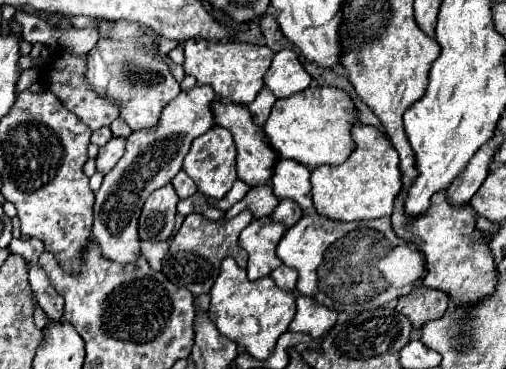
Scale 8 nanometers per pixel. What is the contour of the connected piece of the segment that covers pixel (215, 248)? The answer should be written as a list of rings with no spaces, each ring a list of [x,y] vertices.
[[[244,210],[240,216],[232,218],[232,220],[208,220],[202,214],[190,214],[186,216],[184,224],[180,226],[178,234],[172,238],[170,250],[162,262],[162,272],[164,276],[176,284],[182,286],[186,290],[190,290],[194,296],[198,294],[208,294],[210,288],[214,286],[218,272],[220,272],[220,262],[226,256],[236,256],[238,252],[238,236],[240,232],[252,222],[252,214],[250,210]]]

